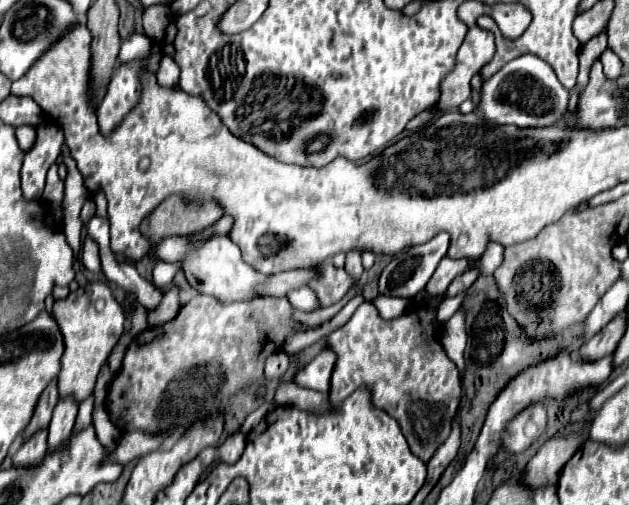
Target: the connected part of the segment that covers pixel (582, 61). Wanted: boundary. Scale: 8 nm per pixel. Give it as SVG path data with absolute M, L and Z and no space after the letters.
M605 28L597 36L593 36L589 42L585 42L581 46L581 52L579 52L579 78L577 78L579 92L587 86L590 68L593 62L603 54L605 48L607 48L607 32L605 32Z

